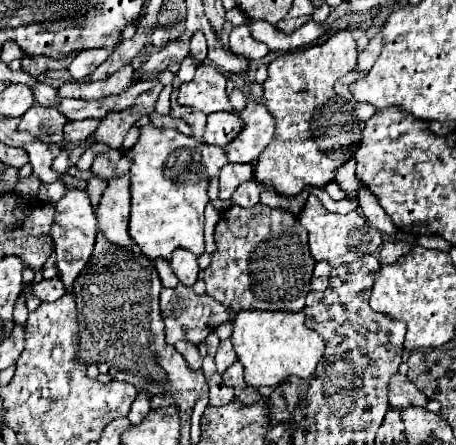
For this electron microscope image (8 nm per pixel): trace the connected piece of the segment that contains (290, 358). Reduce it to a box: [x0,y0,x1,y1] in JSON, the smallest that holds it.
[231,310,323,386]

